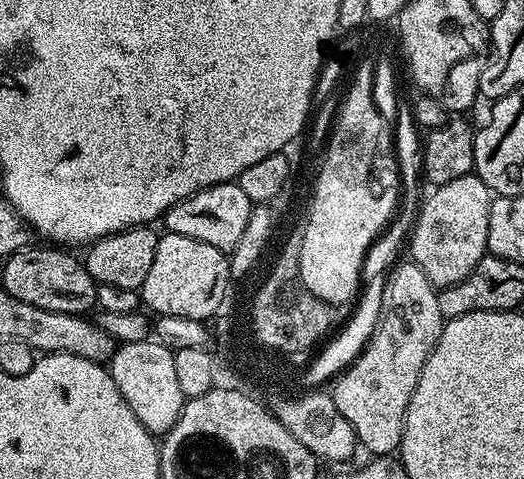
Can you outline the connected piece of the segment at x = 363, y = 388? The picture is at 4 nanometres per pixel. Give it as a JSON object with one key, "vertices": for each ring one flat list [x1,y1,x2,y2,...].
{"vertices":[[412,259,398,260,384,275,382,307,369,341,348,368,332,382,331,396,335,407,339,407,339,415,351,423,360,448,373,453,369,455,393,455,400,450,407,407,411,403,415,383,419,383,419,375,441,334,443,318,437,295,438,290]]}

